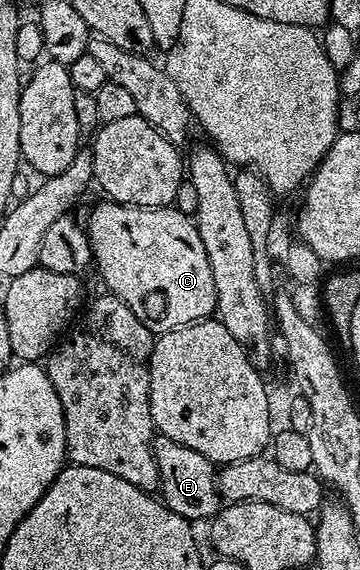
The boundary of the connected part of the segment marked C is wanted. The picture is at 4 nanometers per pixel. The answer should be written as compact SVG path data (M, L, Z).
M105 203L96 205L90 212L90 221L85 221L84 224L86 235L90 238L92 264L95 269L98 267L98 272L102 275L103 282L106 283L105 291L109 295L115 296L116 299L122 300L124 306L128 306L128 310L132 310L132 314L136 314L136 318L140 318L140 322L144 322L144 326L148 326L148 330L155 334L171 332L189 324L197 324L199 320L213 317L216 312L216 282L212 282L212 266L208 266L208 254L204 250L204 242L200 242L198 226L193 219L173 206L134 208L130 204Z

